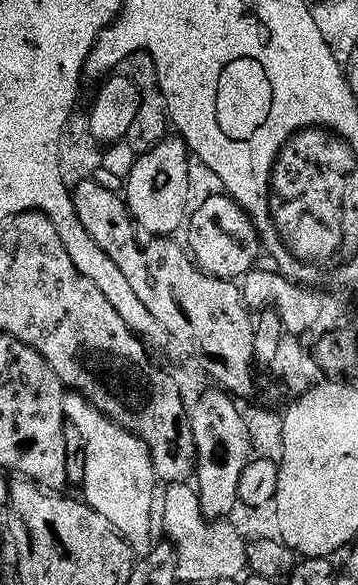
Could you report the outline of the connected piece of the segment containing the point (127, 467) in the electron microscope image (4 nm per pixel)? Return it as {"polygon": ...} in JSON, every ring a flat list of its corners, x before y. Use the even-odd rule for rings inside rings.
{"polygon":[[99,412,93,414,92,418,78,423,83,445,87,448,82,497,88,506,101,512,101,516,113,524,115,531,131,545,137,556,147,555,153,547,151,513,155,510,155,486,157,487,151,453,147,445,130,430]]}

